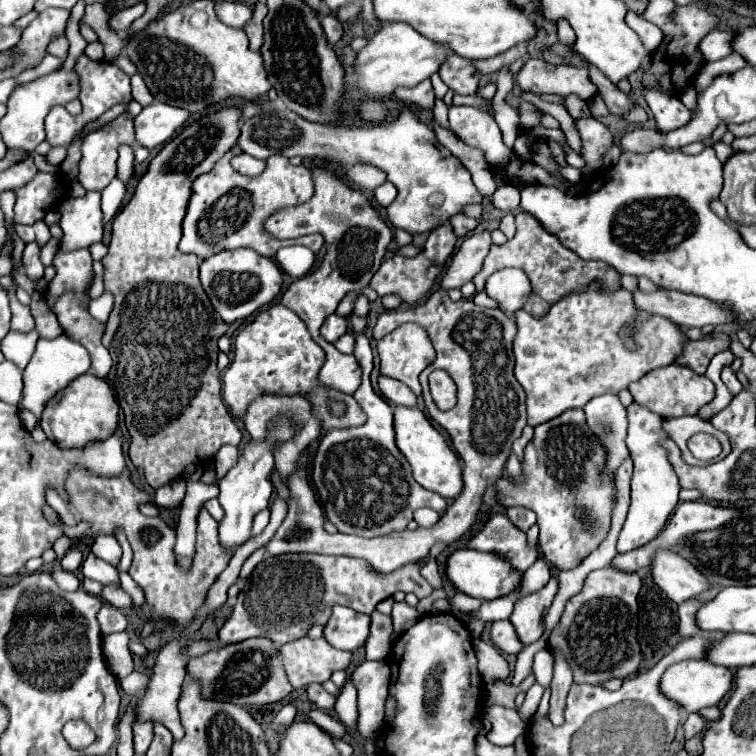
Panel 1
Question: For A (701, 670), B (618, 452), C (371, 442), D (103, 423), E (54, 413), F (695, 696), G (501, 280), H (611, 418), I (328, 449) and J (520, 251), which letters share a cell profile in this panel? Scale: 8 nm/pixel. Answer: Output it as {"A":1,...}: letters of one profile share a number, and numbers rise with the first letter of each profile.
{"A":1,"B":2,"C":3,"D":4,"E":4,"F":1,"G":5,"H":2,"I":3,"J":6}

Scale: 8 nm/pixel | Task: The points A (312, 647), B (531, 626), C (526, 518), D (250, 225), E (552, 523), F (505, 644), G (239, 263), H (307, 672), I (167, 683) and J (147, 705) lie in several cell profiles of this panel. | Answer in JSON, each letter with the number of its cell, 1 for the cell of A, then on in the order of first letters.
{"A":1,"B":2,"C":3,"D":4,"E":5,"F":6,"G":7,"H":1,"I":8,"J":8}

